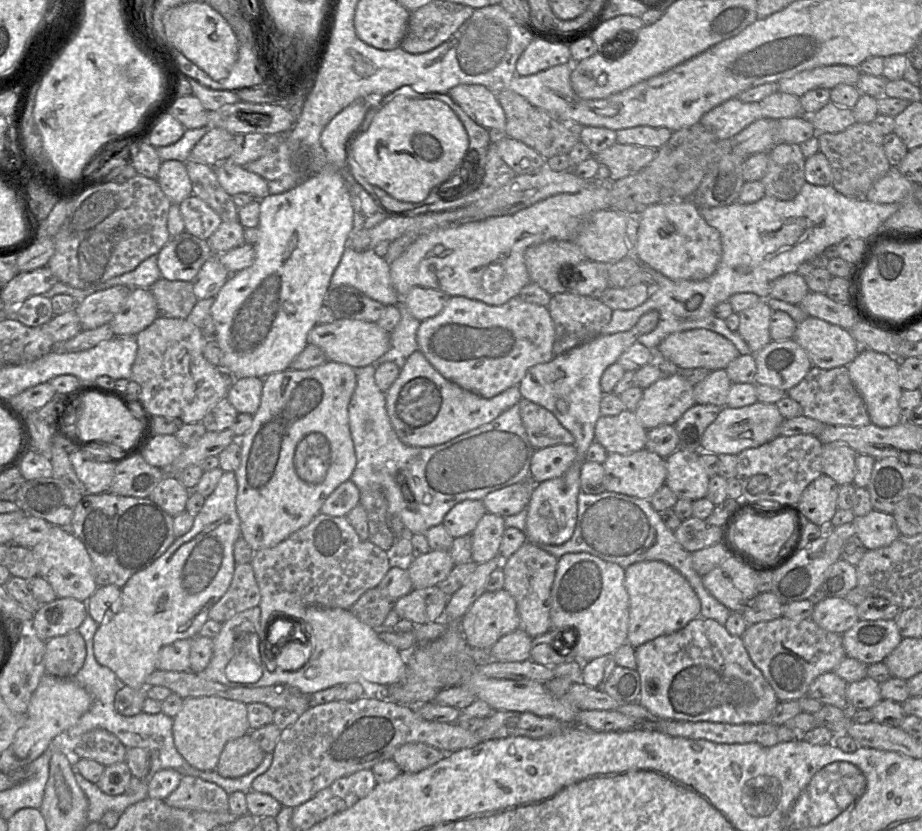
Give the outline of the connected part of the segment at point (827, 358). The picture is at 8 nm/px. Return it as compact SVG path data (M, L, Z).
M812 316L797 324L793 339L806 351L813 366L823 369L848 366L860 352L849 330Z

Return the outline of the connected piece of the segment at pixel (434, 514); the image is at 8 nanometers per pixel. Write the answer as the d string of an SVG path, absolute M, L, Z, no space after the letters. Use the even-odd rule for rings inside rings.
M370 365L362 368L355 369L356 374L356 387L354 393L351 397L349 406L348 406L348 416L349 416L349 426L350 432L352 436L352 440L354 443L355 454L356 454L356 467L355 470L350 478L351 481L357 486L357 488L362 492L368 489L371 489L371 486L381 486L384 495L388 502L388 513L387 513L387 520L392 521L392 516L398 516L406 529L406 534L414 535L417 533L425 533L428 529L433 526L440 525L443 523L443 519L445 515L458 503L464 500L482 500L487 494L490 492L511 486L513 484L519 483L521 481L531 480L530 479L530 464L532 456L535 452L535 448L531 445L524 425L522 423L522 419L520 416L520 409L519 405L516 404L509 408L508 410L504 411L500 414L496 419L491 421L490 423L484 424L474 430L471 430L465 434L462 434L455 439L448 441L444 444L431 446L431 447L411 447L404 444L397 436L390 418L387 414L386 410L386 393L381 391L376 384L375 381L375 373L376 373L376 366ZM407 484L408 488L413 494L413 500L408 501L403 494L402 485Z

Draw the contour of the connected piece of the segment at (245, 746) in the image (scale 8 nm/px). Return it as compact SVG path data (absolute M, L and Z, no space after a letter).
M247 733L227 742L215 770L222 777L239 778L258 768L265 754Z

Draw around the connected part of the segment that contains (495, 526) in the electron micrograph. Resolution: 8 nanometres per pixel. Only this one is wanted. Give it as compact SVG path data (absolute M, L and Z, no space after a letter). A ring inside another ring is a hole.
M486 513L472 531L472 561L484 563L499 557L499 548L506 526L504 518Z

